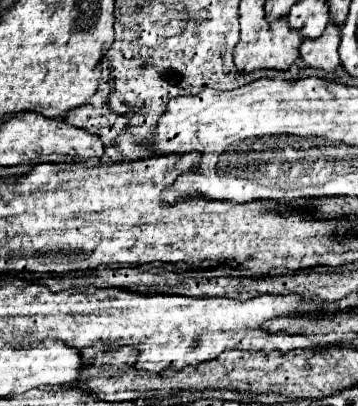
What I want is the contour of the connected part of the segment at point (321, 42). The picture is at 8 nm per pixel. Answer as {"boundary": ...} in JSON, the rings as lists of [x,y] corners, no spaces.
{"boundary":[[[328,23],[326,31],[318,39],[302,41],[300,55],[306,65],[332,73],[340,65],[338,45],[340,45],[340,27],[334,27],[334,23]]]}

